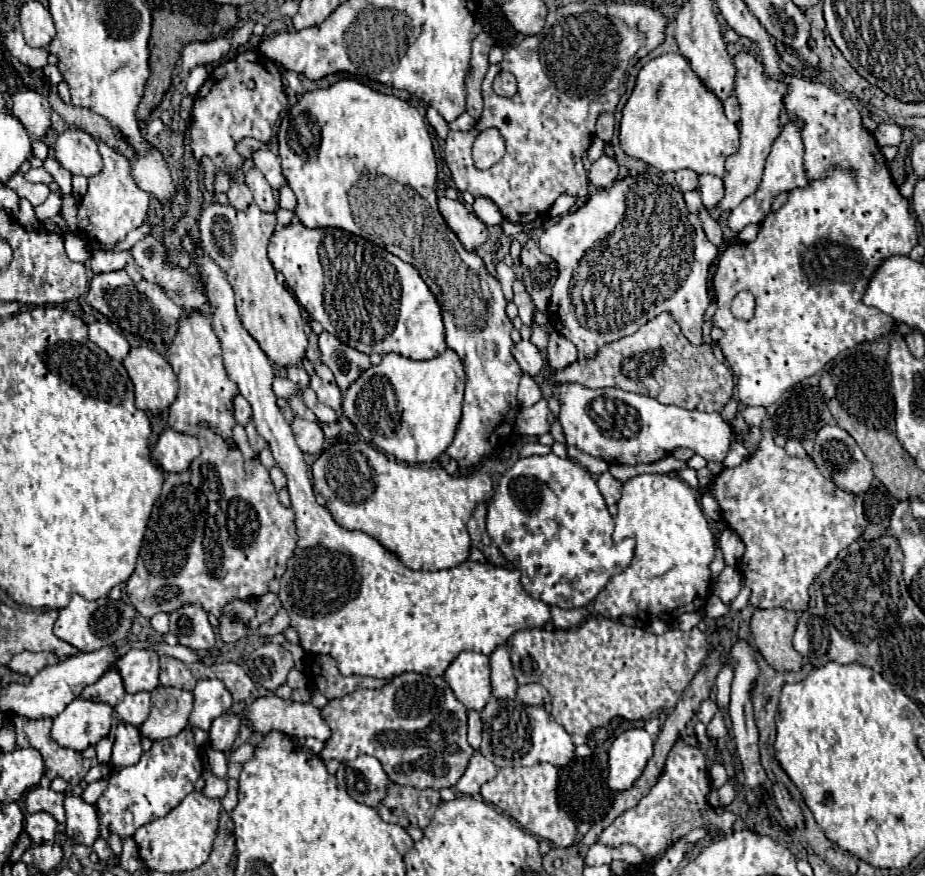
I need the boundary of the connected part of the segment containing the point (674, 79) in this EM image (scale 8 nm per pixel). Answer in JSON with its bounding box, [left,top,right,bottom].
[619,54,741,178]

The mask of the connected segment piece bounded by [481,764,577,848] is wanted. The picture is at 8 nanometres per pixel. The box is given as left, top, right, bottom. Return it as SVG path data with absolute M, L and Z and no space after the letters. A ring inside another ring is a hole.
M537 764L531 768L501 768L499 774L481 786L485 802L495 804L505 814L515 818L521 828L533 836L551 842L557 848L567 848L577 838L577 824L571 814L557 800L559 770L551 764Z

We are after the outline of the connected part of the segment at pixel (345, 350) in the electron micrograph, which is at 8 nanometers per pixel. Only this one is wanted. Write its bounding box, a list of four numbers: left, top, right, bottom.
[319,332,371,392]

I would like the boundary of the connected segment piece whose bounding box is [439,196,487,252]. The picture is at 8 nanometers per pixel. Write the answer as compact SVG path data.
M439 198L439 212L443 214L445 222L449 228L457 234L465 250L475 250L487 240L487 226L463 206L459 200L449 200L449 198Z

